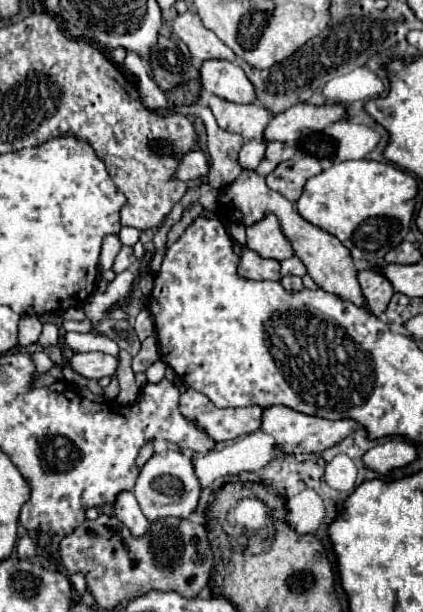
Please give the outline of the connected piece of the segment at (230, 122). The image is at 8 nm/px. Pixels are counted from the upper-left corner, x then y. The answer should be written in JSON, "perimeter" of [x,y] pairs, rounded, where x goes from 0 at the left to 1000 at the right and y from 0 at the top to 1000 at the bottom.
{"perimeter":[[[499,157],[489,173],[527,212],[570,219],[579,229],[617,225],[631,199],[641,196],[641,183],[612,170],[551,170]]]}

